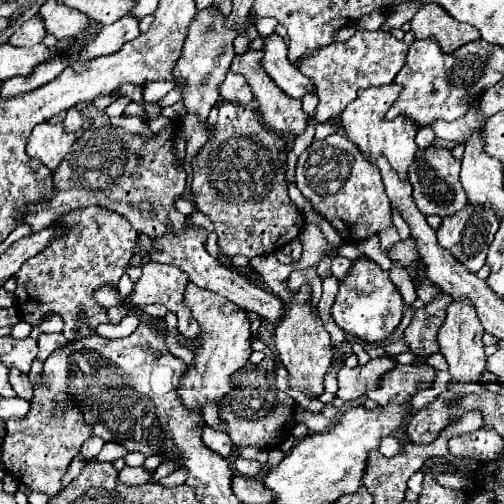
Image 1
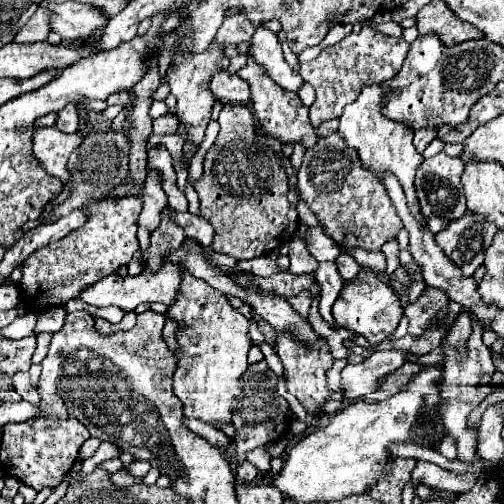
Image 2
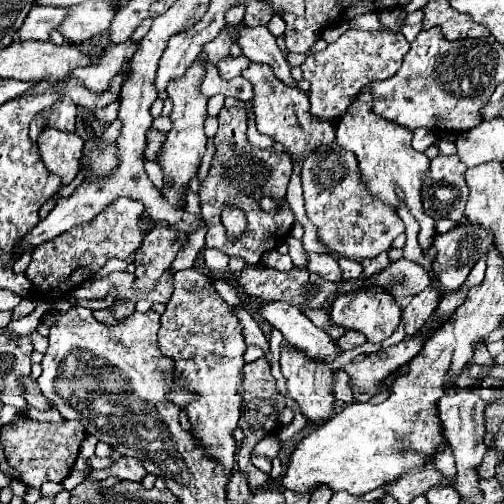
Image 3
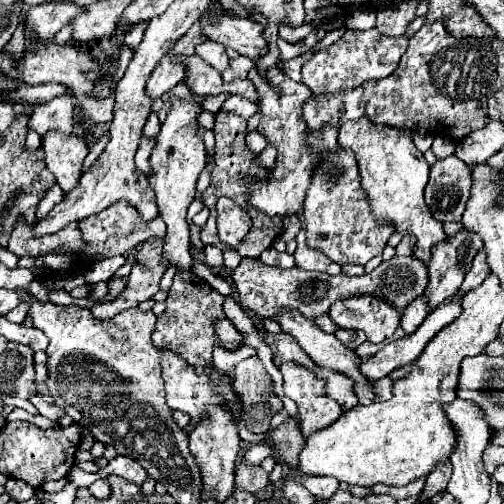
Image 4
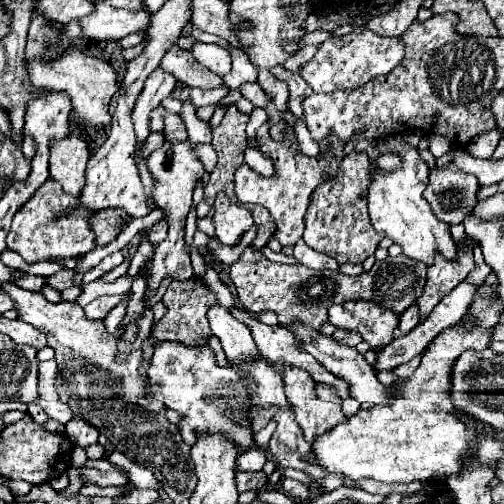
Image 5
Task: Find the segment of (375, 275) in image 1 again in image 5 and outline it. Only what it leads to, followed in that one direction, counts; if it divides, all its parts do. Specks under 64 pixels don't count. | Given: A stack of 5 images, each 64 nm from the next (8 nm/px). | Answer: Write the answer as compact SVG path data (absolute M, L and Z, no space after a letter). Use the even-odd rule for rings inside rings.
M352 300L340 306L332 304L328 308L328 320L336 328L362 334L362 338L374 348L374 352L392 342L394 330L398 326L398 314L390 312L388 308L376 302L364 302L364 300L356 302Z

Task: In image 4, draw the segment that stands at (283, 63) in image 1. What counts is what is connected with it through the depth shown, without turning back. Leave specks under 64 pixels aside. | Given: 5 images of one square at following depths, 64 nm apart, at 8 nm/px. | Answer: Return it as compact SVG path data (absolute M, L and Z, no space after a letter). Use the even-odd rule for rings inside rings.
M208 10L200 16L200 22L210 40L234 48L250 60L256 60L256 56L264 56L264 48L268 48L268 42L264 40L264 26L252 22L250 18L234 18L224 10Z

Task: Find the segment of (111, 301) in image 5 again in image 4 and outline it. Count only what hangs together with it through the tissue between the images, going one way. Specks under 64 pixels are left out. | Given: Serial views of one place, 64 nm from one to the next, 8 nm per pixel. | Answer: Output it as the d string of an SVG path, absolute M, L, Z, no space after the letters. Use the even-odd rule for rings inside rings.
M162 238L146 240L136 252L136 262L124 292L112 302L96 304L94 308L90 308L90 312L98 320L110 320L120 312L138 306L142 300L150 300L160 290L158 284L162 280L162 274L166 272L162 262L162 254L164 254L162 248L164 248Z

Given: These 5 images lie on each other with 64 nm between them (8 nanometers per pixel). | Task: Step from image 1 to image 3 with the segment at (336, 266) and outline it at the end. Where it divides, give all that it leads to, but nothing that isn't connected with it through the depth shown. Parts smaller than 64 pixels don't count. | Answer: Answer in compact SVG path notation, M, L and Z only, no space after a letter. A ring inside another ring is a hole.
M338 258L338 264L342 268L342 278L344 280L356 280L362 276L362 264L352 260L352 258Z

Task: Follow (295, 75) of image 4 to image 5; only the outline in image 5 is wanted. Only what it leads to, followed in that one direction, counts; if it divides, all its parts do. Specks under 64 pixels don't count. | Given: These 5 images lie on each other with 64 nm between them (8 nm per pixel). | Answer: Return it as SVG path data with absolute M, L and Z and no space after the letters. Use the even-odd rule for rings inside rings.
M308 45L301 49L298 53L296 53L294 56L290 57L288 60L285 61L283 66L291 71L295 72L298 70L301 66L303 66L306 62L310 61L316 54L318 50L317 46L314 45Z

